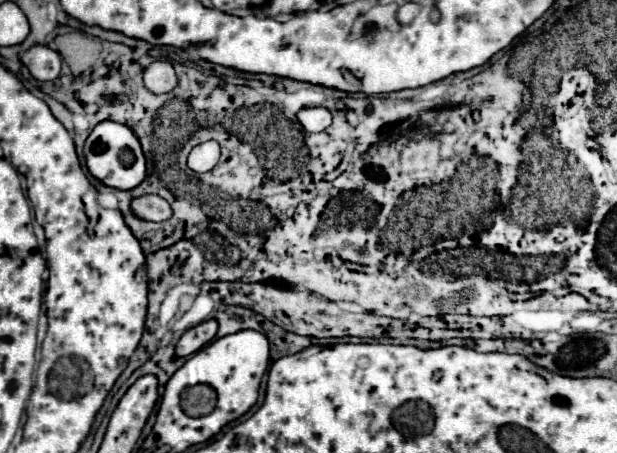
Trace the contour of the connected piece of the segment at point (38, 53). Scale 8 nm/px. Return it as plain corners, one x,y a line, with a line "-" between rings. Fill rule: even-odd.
36,44
20,54
20,62
30,70
30,74
40,80
56,80
60,76
60,54
48,46

